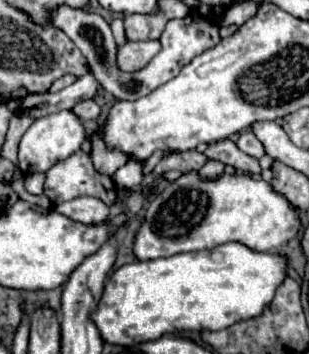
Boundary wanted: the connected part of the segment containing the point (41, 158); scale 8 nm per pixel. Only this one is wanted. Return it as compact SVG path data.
M59 111L59 113L47 115L47 117L35 119L19 143L19 167L25 175L37 173L37 171L47 171L55 163L65 161L67 157L71 157L71 153L79 151L79 147L85 139L87 139L87 135L85 135L83 123L73 111Z

